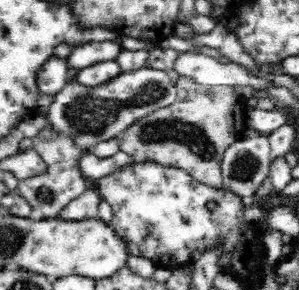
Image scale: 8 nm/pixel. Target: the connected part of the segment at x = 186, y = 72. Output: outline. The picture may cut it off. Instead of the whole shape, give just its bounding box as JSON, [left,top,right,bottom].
[174,51,271,89]

